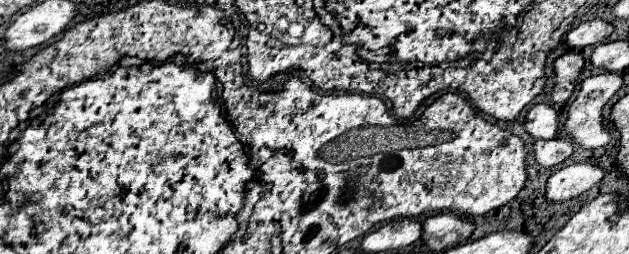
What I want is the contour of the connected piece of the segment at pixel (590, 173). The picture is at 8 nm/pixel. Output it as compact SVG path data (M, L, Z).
M572 164L572 166L560 168L548 178L544 198L550 202L566 202L590 190L602 176L604 176L604 170L592 164Z

